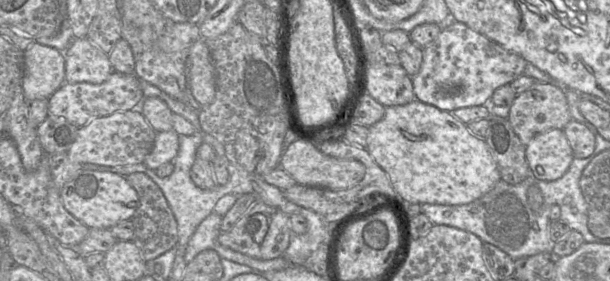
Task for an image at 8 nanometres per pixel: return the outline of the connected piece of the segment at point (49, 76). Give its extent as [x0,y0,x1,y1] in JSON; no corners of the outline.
[22,43,65,100]

